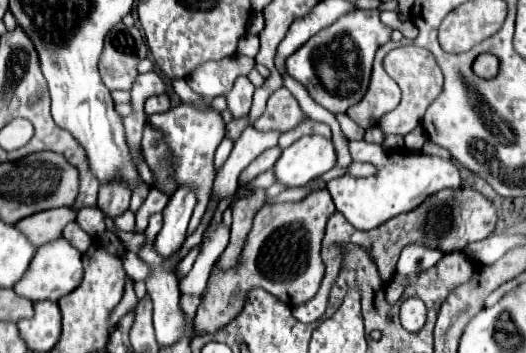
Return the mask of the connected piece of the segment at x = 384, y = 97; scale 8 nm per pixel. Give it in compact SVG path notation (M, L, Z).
M389 41L389 43L385 43L383 47L377 49L375 63L373 63L373 75L371 75L371 83L369 83L369 91L363 97L363 101L359 101L357 105L353 105L349 109L349 117L359 127L363 127L363 129L373 127L385 113L389 113L391 109L395 109L399 105L401 89L399 89L399 85L383 69L383 57L393 47L397 47L397 43Z

